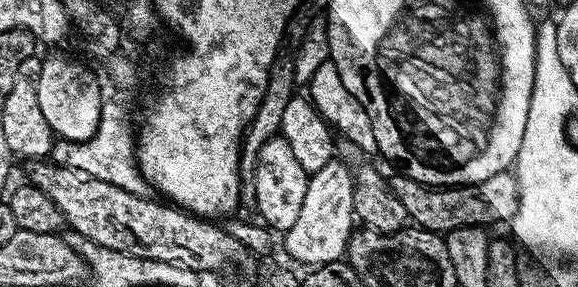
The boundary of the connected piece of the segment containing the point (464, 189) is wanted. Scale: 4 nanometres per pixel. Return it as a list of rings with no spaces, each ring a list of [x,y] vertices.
[[[511,172],[489,176],[489,180],[481,180],[476,186],[424,186],[406,176],[392,177],[389,185],[397,200],[405,204],[410,221],[425,230],[450,232],[466,226],[491,228],[494,222],[510,223],[519,211],[519,182]]]

